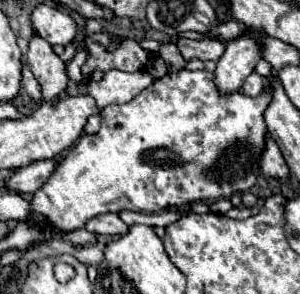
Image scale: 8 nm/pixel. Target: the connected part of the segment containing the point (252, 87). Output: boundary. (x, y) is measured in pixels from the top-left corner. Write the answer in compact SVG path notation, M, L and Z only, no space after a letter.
M250 73L242 85L244 93L250 95L250 97L256 97L258 95L258 89L262 89L262 77L258 73Z

